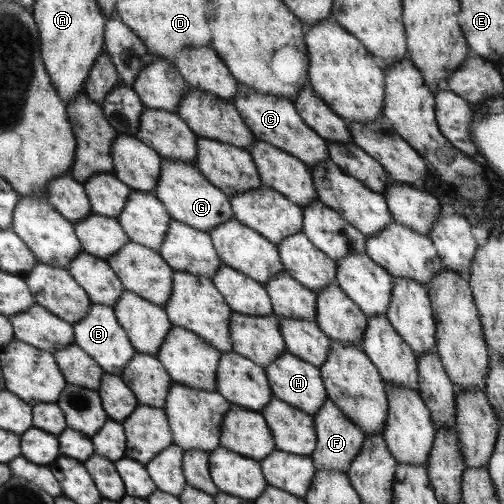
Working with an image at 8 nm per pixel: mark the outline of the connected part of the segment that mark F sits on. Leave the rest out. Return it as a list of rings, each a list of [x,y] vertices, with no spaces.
[[[328,398],[312,419],[316,445],[309,457],[314,467],[316,470],[334,468],[346,473],[350,462],[361,450],[364,434]]]

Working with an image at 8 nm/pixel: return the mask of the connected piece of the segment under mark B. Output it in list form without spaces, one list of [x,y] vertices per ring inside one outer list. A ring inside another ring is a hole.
[[[91,304],[86,315],[73,325],[74,344],[97,363],[102,372],[121,376],[125,365],[136,350],[131,346],[125,331],[117,323],[113,309],[104,304]]]

